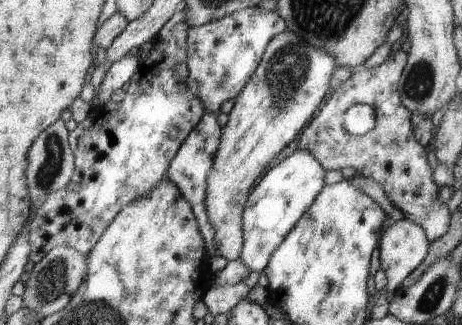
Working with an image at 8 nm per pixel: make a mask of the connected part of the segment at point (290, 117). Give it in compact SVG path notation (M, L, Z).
M288 30L284 31L270 41L257 71L253 73L252 79L245 85L240 95L234 99L234 107L228 114L228 122L222 129L220 145L214 155L213 169L206 181L205 202L206 213L209 214L210 223L214 226L218 253L228 261L237 260L241 256L242 248L245 247L244 211L250 192L256 187L260 177L266 173L274 155L278 155L282 147L294 141L296 135L308 125L308 121L318 111L320 103L328 95L330 77L336 69L336 62L330 53L292 37L292 33L288 33Z

